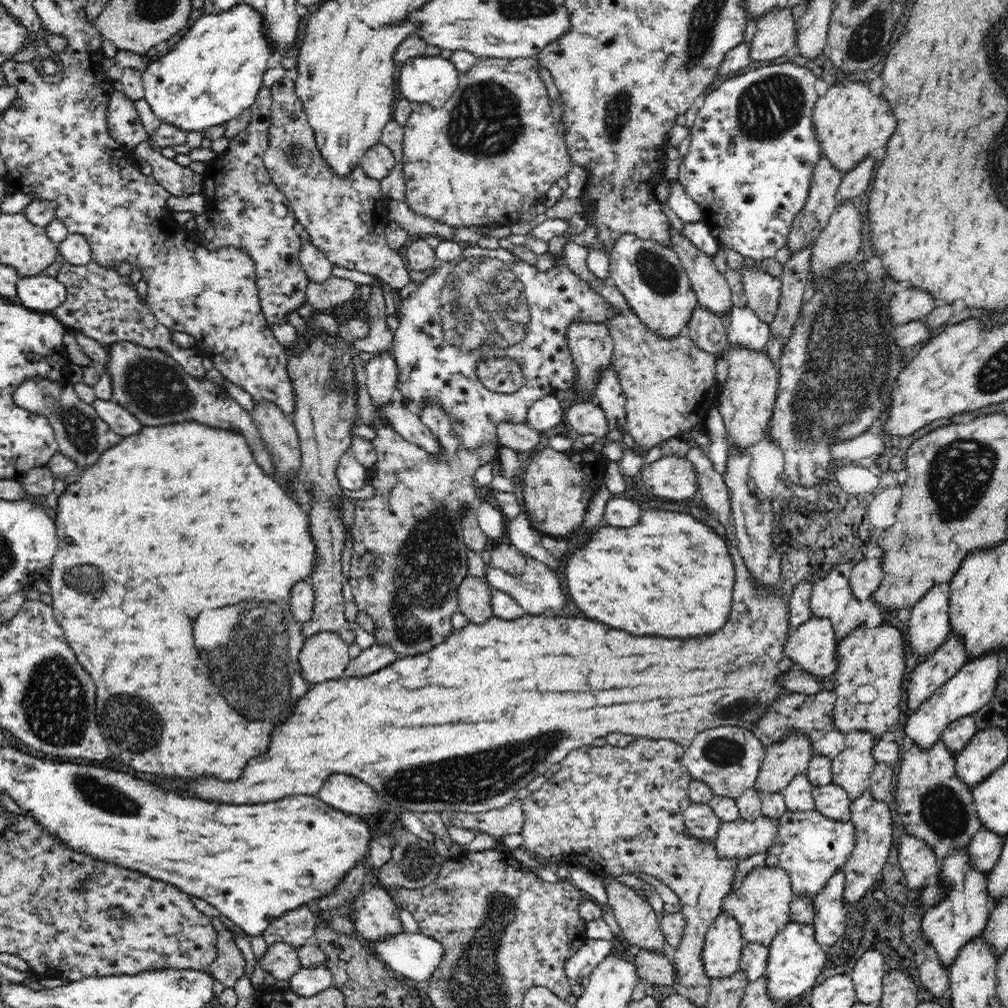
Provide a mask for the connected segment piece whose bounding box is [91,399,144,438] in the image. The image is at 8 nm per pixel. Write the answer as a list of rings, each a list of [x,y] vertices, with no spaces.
[[[96,399],[91,404],[99,417],[122,438],[142,432],[143,424],[127,409],[115,402]]]

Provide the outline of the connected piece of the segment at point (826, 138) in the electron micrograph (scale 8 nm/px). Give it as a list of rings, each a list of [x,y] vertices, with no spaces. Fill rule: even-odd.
[[[853,81],[828,87],[812,110],[812,126],[816,131],[816,140],[820,141],[821,155],[828,158],[838,171],[846,174],[870,152],[885,146],[886,140],[896,130],[896,117],[882,94],[874,94],[867,83]]]

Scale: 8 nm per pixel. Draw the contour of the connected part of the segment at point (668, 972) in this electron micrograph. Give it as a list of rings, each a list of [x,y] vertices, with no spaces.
[[[642,949],[633,959],[634,965],[636,965],[636,973],[640,977],[640,981],[643,981],[645,984],[650,984],[653,986],[670,986],[671,984],[676,987],[676,971],[672,966],[672,960],[670,958],[670,952],[658,952],[658,951],[646,951]]]

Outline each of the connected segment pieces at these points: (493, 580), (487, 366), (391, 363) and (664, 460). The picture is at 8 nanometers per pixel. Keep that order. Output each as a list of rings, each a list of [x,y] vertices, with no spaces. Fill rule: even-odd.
[[[525,556],[525,569],[520,575],[511,575],[492,565],[485,565],[486,582],[492,589],[498,589],[508,593],[522,608],[525,614],[542,615],[546,610],[552,610],[555,614],[566,608],[566,594],[560,588],[560,580],[554,575],[552,569],[546,564]]]
[[[488,357],[488,360],[478,362],[476,375],[488,390],[502,394],[512,394],[524,386],[521,367],[510,358]]]
[[[376,353],[376,357],[364,364],[361,374],[376,410],[397,398],[396,382],[399,371],[392,354]]]
[[[663,456],[652,464],[645,464],[640,476],[646,489],[656,496],[690,502],[697,500],[696,469],[685,456]]]

